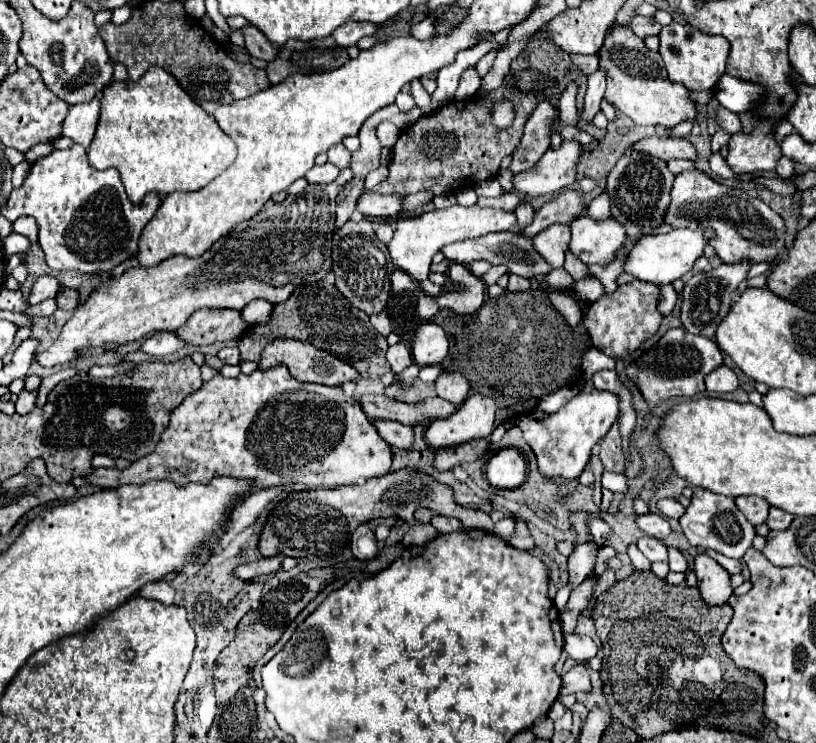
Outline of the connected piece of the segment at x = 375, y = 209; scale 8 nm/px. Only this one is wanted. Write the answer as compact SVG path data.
M362 194L356 208L370 218L392 218L404 212L404 202L402 196L396 194Z

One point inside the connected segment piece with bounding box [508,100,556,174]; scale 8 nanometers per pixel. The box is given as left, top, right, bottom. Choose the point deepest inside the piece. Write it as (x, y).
(536, 140)

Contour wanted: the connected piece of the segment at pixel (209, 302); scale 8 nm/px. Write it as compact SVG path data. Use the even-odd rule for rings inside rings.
M330 182L330 184L326 184L326 186L320 186L320 184L308 184L306 192L296 194L296 196L288 196L284 202L280 202L280 204L272 204L272 206L264 208L262 212L258 212L258 214L256 214L254 218L250 218L248 222L234 226L226 236L222 236L222 238L220 238L210 250L206 250L206 252L204 252L202 256L198 256L198 258L172 256L172 258L160 262L160 264L154 266L154 268L130 268L130 270L126 270L122 276L118 276L118 278L110 278L110 280L102 282L102 284L98 286L98 290L96 290L96 292L84 302L84 306L78 306L78 308L76 308L74 316L66 322L66 326L64 326L60 338L58 338L48 350L44 350L44 352L40 352L40 354L36 356L36 358L38 358L38 364L40 364L40 366L46 366L46 368L62 366L62 364L68 364L68 362L72 362L72 360L78 360L78 358L80 358L80 350L84 350L84 348L96 348L96 346L106 348L106 344L128 344L128 342L140 340L140 338L144 338L144 336L150 336L152 332L162 332L162 330L174 332L174 330L178 330L178 328L188 320L188 316L192 316L192 314L194 314L196 310L200 310L200 308L234 308L234 310L242 310L248 302L258 300L258 298L268 300L268 302L272 302L272 304L280 304L280 302L288 300L288 296L292 294L292 290L294 290L296 286L304 284L306 280L308 280L308 282L310 282L310 280L322 280L324 274L326 274L326 272L330 270L330 266L332 266L334 206L336 206L336 196L338 196L338 186L340 186L338 182Z

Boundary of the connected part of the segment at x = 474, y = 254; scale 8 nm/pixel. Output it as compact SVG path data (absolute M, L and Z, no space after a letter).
M510 230L454 242L448 244L448 246L442 246L440 252L444 254L444 258L448 258L452 262L460 262L460 264L472 264L476 260L488 260L490 264L506 264L512 274L518 274L518 276L524 276L524 278L532 278L532 276L550 272L548 264L544 264L544 260L540 260L540 254L532 248L530 238L526 238L522 234L516 234L516 232L510 232Z

